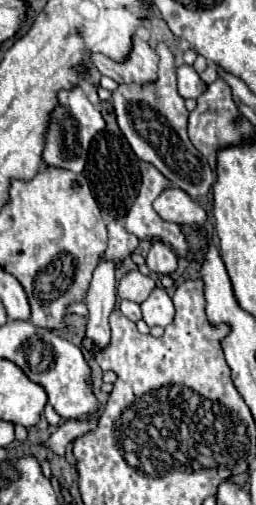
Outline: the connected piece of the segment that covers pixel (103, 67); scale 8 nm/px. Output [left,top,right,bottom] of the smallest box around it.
[89,36,159,84]

